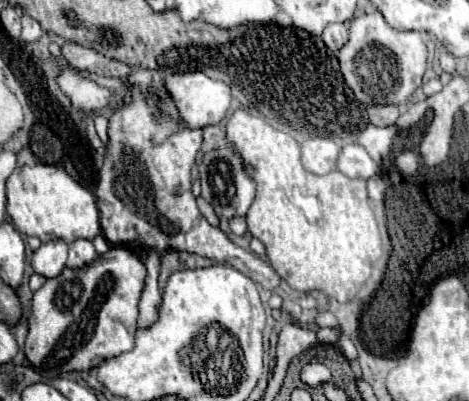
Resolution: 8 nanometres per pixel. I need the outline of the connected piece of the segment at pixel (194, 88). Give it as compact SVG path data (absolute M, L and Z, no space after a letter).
M186 72L186 74L164 76L164 84L166 84L170 96L174 98L174 102L178 104L184 124L188 124L190 128L218 124L228 114L232 94L230 94L230 86L220 80L212 80L212 78L204 76L202 72Z

